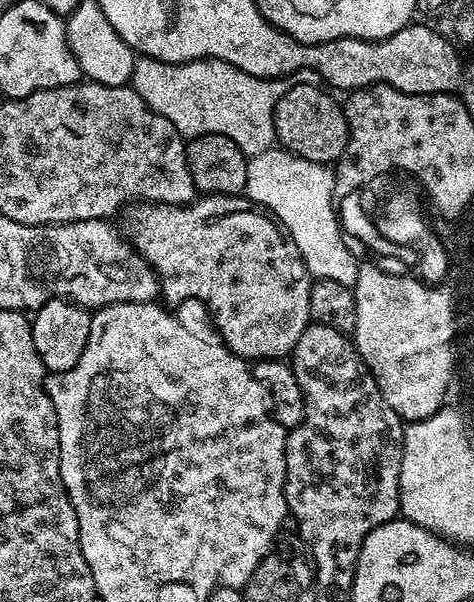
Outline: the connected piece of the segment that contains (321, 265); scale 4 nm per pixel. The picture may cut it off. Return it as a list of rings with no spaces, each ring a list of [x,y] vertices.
[[[280,146],[269,148],[258,156],[250,156],[248,162],[244,195],[254,205],[276,217],[299,250],[310,277],[313,280],[340,282],[352,288],[357,283],[359,260],[345,245],[347,236],[342,231],[339,212],[335,207],[334,169],[306,160],[304,156],[297,156]]]

